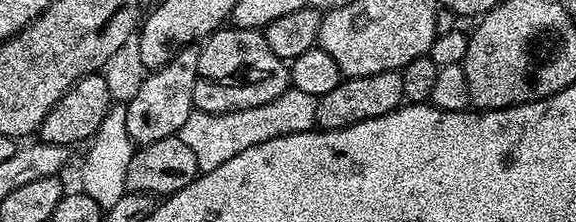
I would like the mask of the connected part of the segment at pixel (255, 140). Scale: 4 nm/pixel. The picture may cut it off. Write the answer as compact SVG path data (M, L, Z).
M290 88L275 96L275 100L267 100L267 104L259 104L255 108L243 108L222 114L194 109L183 123L179 137L183 144L187 144L187 148L191 148L201 174L215 172L215 168L219 168L219 164L227 164L231 156L239 156L239 152L247 152L247 148L255 148L255 144L263 144L263 140L275 140L275 136L287 136L314 129L317 126L317 99L307 92Z

